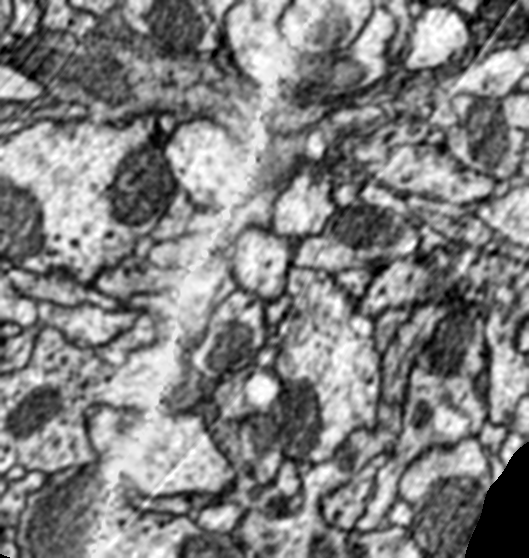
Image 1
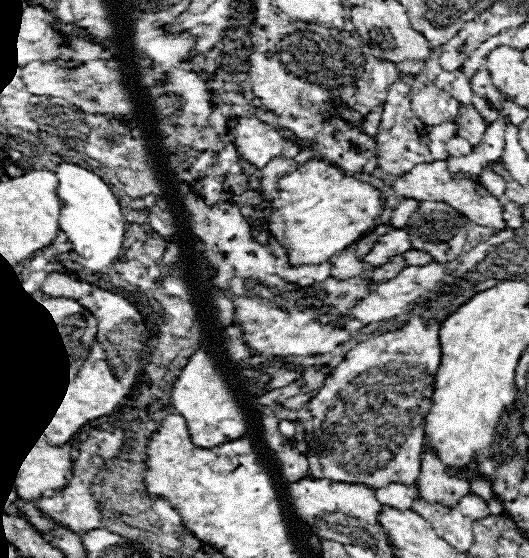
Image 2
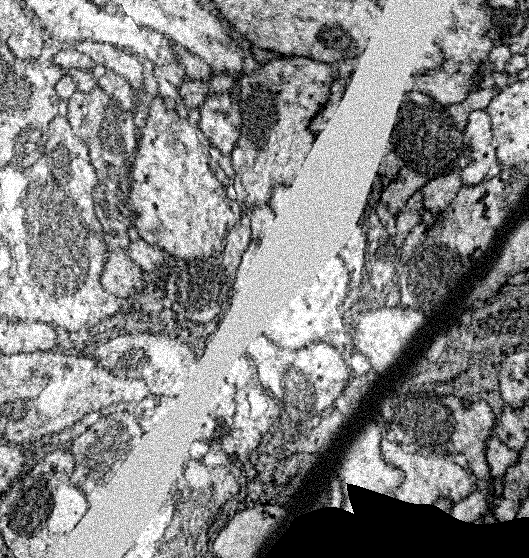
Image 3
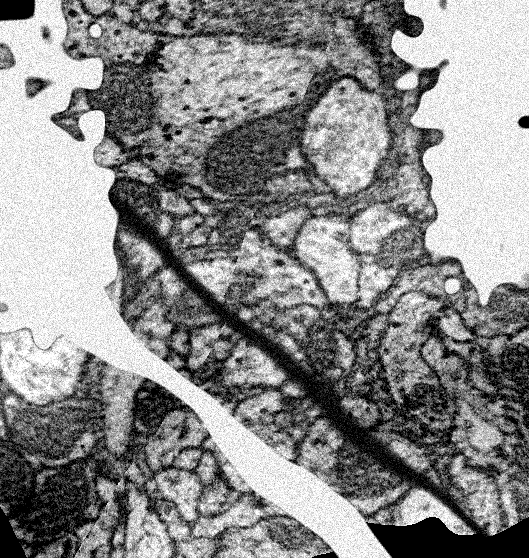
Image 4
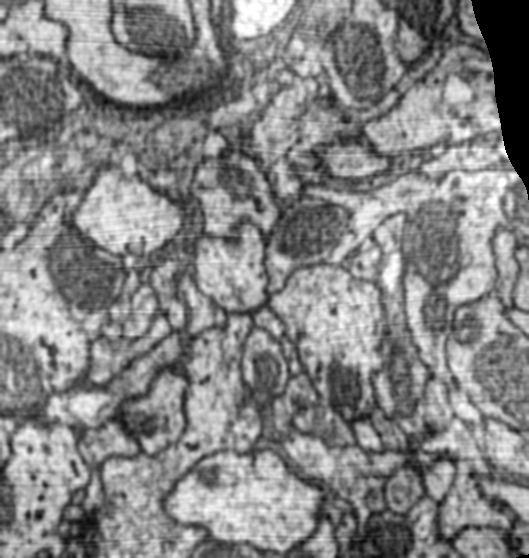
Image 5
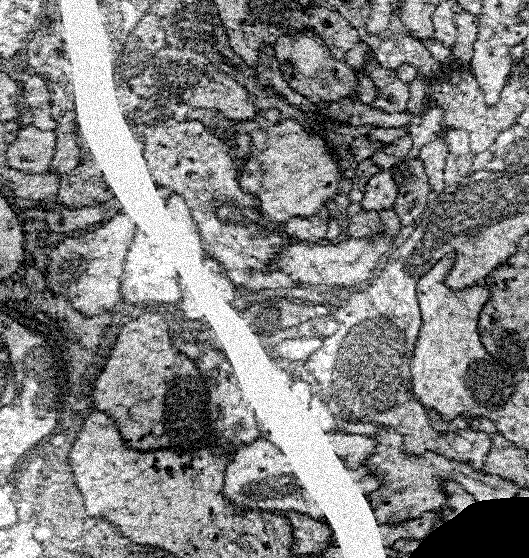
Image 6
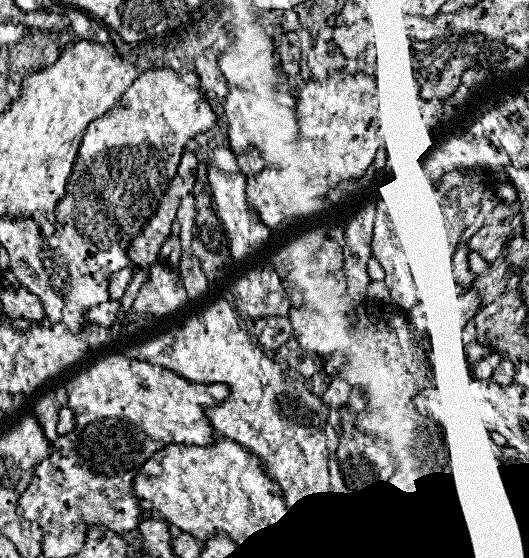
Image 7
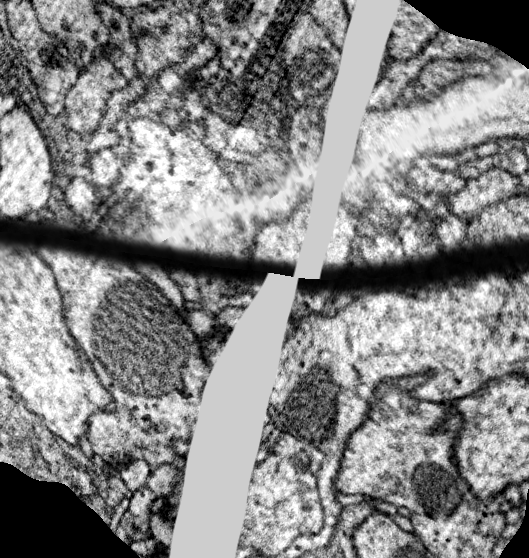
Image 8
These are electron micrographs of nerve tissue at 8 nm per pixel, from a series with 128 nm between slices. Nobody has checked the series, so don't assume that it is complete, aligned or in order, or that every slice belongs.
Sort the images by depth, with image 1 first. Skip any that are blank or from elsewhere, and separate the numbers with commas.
1, 5, 3, 4, 2, 6, 7, 8

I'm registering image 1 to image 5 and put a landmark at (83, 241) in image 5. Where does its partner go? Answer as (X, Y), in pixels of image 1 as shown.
(163, 146)

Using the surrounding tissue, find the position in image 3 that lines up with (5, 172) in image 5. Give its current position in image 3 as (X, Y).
(452, 361)

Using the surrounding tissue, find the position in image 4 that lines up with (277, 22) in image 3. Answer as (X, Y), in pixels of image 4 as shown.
(61, 359)

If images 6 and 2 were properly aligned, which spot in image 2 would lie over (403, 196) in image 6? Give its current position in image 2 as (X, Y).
(435, 245)

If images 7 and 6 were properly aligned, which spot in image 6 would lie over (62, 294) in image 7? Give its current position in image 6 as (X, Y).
(269, 489)

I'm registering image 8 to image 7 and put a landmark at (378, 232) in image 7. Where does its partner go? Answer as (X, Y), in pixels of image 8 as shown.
(413, 195)

